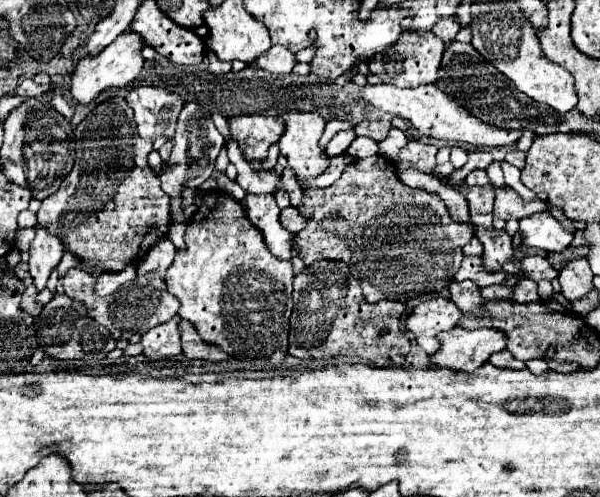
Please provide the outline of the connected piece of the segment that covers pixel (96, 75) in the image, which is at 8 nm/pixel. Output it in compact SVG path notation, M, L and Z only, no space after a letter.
M125 31L117 37L117 41L113 41L113 45L107 45L107 49L99 51L97 55L83 57L81 63L75 65L73 79L71 79L73 99L77 103L89 103L107 87L125 87L127 83L131 83L143 69L143 63L145 63L141 55L143 47L145 47L145 39L139 33Z

